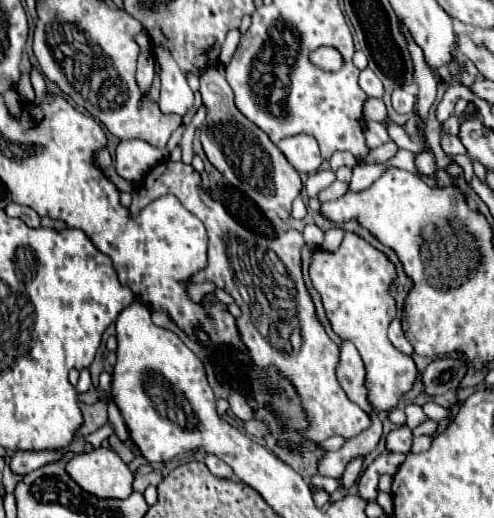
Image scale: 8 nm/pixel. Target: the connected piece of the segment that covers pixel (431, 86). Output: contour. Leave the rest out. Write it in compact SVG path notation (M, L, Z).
M401 25L407 41L409 41L409 51L413 57L413 65L415 65L415 83L419 87L419 95L417 95L417 109L419 109L419 117L425 117L429 107L435 101L435 93L437 93L437 83L433 77L433 69L425 63L423 59L423 51L415 45L415 41L411 39L411 35L407 33L407 29Z

